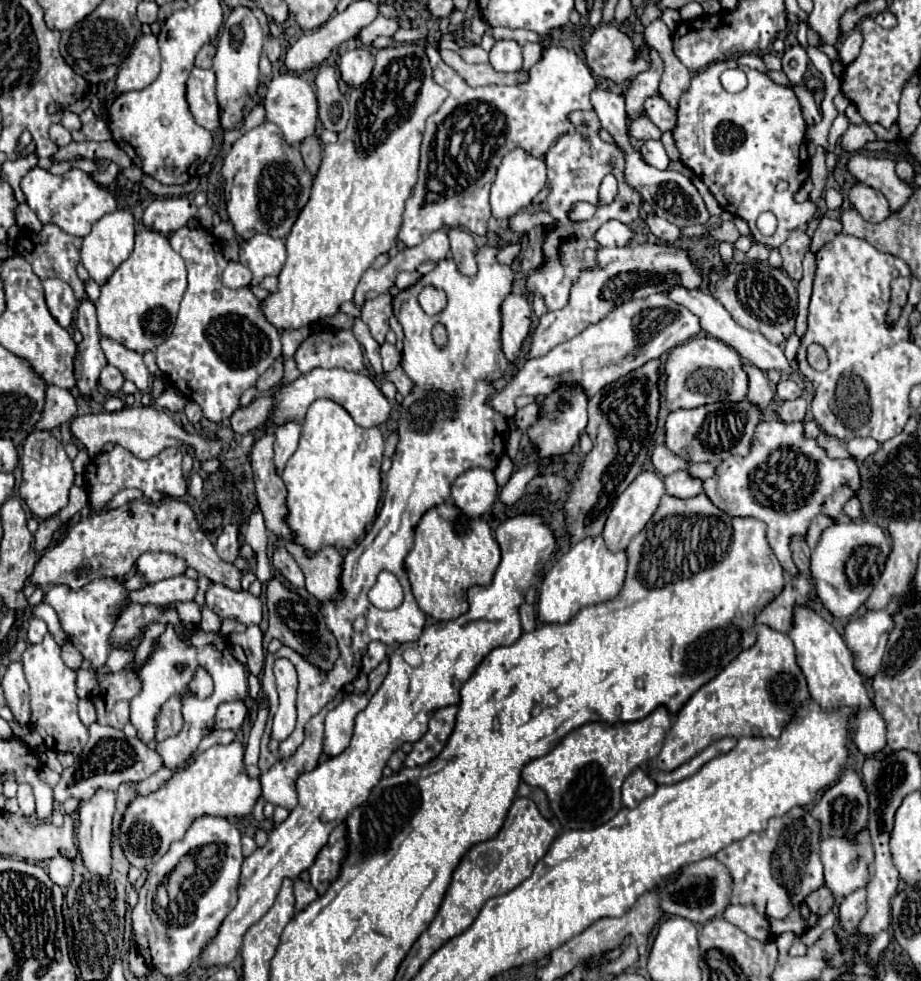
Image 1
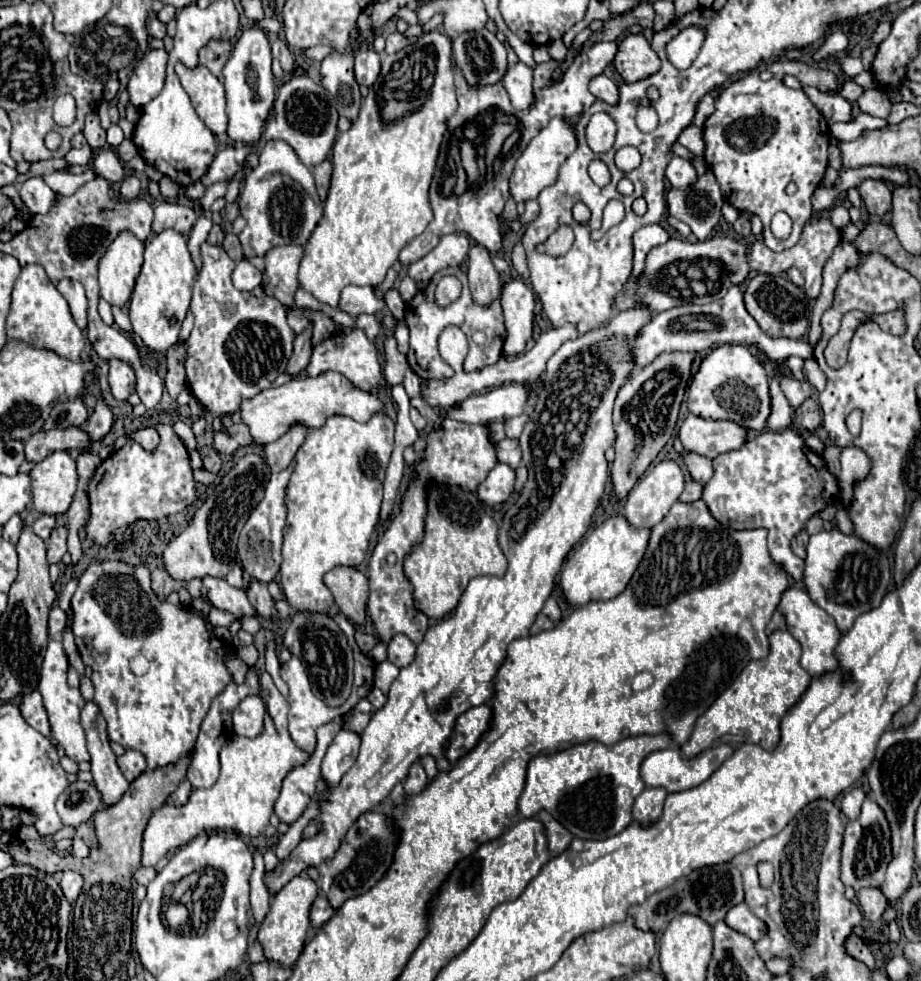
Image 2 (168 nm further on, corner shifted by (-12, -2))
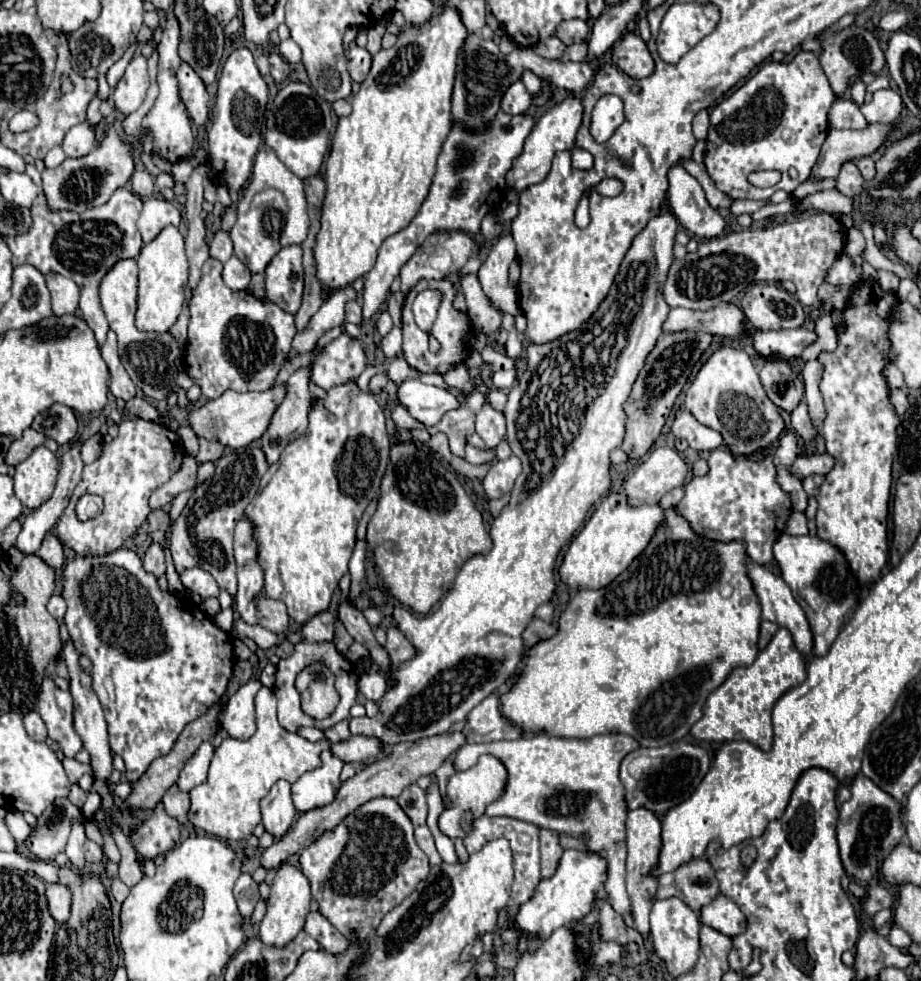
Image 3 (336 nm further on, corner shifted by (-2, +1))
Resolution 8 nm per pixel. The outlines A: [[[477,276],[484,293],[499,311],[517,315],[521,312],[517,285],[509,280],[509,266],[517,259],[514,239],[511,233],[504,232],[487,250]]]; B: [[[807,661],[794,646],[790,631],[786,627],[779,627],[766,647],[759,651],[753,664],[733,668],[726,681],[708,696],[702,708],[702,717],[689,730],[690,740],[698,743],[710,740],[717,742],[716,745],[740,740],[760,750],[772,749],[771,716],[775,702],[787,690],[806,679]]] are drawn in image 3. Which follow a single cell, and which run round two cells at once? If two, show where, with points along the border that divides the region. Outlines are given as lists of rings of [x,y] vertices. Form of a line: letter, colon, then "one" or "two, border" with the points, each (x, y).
A: one
B: one

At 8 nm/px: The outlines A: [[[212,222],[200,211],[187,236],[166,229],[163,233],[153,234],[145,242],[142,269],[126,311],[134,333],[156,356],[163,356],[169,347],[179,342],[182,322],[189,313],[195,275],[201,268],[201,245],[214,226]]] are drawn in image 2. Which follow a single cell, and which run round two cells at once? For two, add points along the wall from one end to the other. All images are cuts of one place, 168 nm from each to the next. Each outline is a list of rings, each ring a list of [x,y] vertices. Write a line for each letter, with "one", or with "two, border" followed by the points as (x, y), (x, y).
A: two, border (187, 236), (186, 245), (191, 261), (197, 271)

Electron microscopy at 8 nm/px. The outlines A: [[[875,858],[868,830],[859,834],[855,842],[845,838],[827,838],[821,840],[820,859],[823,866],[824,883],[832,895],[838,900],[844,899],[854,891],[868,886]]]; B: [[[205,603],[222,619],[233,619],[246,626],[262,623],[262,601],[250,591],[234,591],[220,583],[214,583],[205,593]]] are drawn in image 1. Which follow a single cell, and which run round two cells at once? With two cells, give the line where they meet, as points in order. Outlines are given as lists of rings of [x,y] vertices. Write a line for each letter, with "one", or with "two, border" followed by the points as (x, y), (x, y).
A: one
B: one

